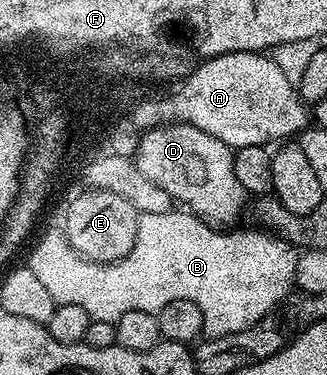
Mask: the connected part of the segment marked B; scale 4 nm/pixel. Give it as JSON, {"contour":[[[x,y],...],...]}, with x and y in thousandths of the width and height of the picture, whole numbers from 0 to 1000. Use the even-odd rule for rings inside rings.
{"contour":[[[526,563],[511,571],[434,568],[419,584],[413,659],[370,696],[269,696],[245,685],[199,635],[196,619],[150,621],[89,675],[83,712],[107,723],[135,771],[177,813],[254,819],[287,856],[358,859],[388,829],[480,835],[535,797],[572,797],[621,829],[621,880],[639,899],[719,893],[792,851],[835,832],[899,768],[902,701],[911,667],[881,645],[810,616],[761,611],[752,621],[679,616],[633,589],[618,589],[575,563]]]}

